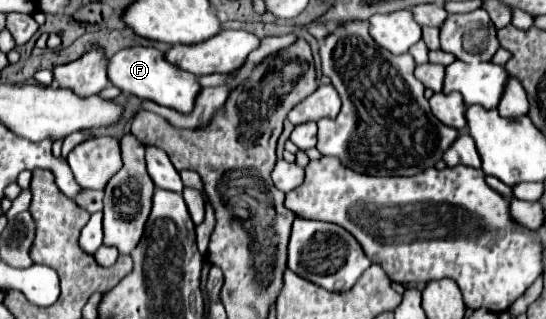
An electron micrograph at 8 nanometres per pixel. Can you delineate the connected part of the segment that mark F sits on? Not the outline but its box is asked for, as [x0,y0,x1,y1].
[107,46,201,114]

